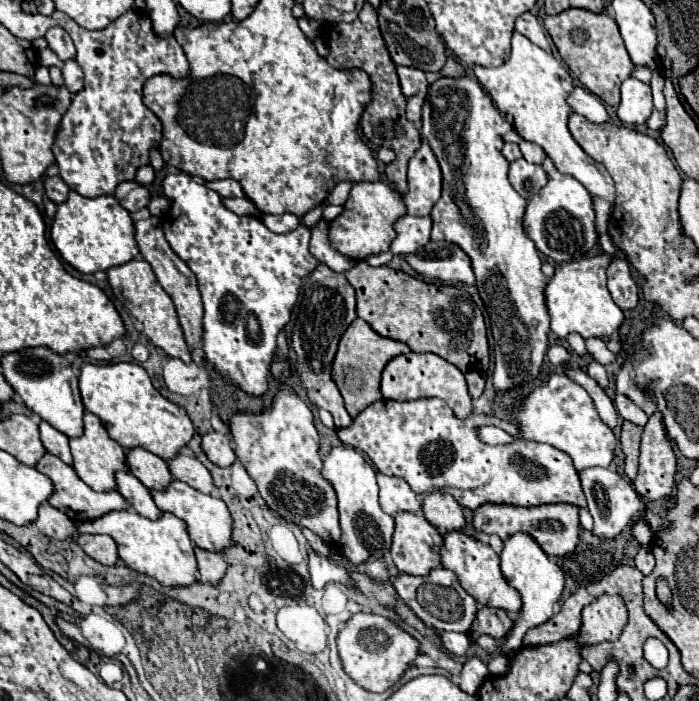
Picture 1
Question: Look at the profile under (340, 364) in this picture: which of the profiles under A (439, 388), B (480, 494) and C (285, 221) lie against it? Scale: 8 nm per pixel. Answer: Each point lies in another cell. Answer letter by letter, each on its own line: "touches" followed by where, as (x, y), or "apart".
A: touches (384, 368)
B: touches (366, 407)
C: apart

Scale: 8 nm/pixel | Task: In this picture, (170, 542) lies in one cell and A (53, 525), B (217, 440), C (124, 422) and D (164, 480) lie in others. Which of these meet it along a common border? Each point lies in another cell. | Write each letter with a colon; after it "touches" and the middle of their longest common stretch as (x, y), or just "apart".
A: touches (76, 531)
B: apart
C: apart
D: apart

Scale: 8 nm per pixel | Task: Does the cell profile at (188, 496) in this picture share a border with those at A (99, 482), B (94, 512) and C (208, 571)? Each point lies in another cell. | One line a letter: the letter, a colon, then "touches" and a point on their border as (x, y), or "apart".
A: apart
B: apart
C: touches (208, 550)

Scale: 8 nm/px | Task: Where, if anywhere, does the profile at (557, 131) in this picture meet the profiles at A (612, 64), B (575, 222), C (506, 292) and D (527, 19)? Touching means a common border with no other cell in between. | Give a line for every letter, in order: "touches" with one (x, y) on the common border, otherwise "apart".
A: touches (564, 64)
B: touches (582, 185)
C: touches (488, 95)
D: touches (532, 41)

